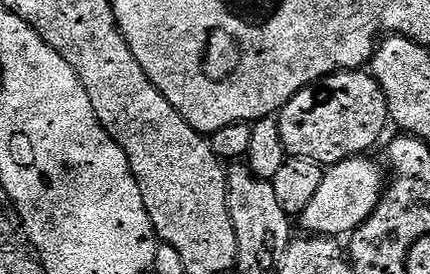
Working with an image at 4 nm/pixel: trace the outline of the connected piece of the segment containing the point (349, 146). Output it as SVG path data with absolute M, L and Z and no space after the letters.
M360 68L328 74L319 82L305 86L279 110L279 118L278 133L284 145L285 155L305 158L325 168L344 162L348 158L367 155L371 151L368 149L383 136L384 129L390 126L388 101L379 82L371 73Z

